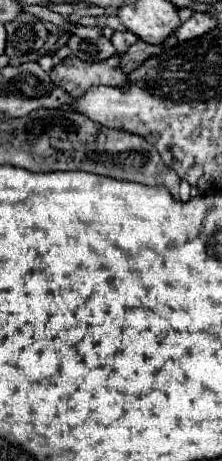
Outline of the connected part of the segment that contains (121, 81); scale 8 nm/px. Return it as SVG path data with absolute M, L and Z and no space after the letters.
M119 55L101 63L87 63L79 57L65 57L51 69L53 83L71 97L83 95L93 85L125 85L127 75L119 69Z

